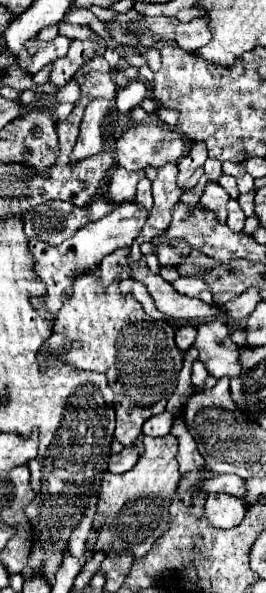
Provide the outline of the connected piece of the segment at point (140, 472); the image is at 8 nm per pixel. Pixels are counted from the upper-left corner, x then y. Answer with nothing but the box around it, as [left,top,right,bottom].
[93,435,181,559]

